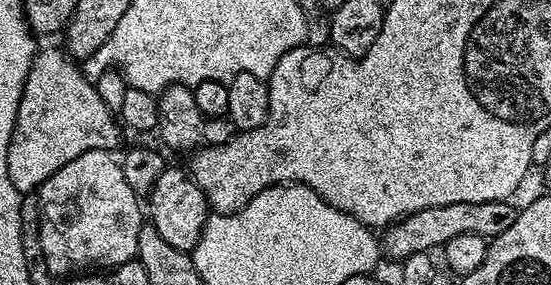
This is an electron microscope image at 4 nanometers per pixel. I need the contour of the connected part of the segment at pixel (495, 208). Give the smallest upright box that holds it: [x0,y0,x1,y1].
[379,199,518,261]

